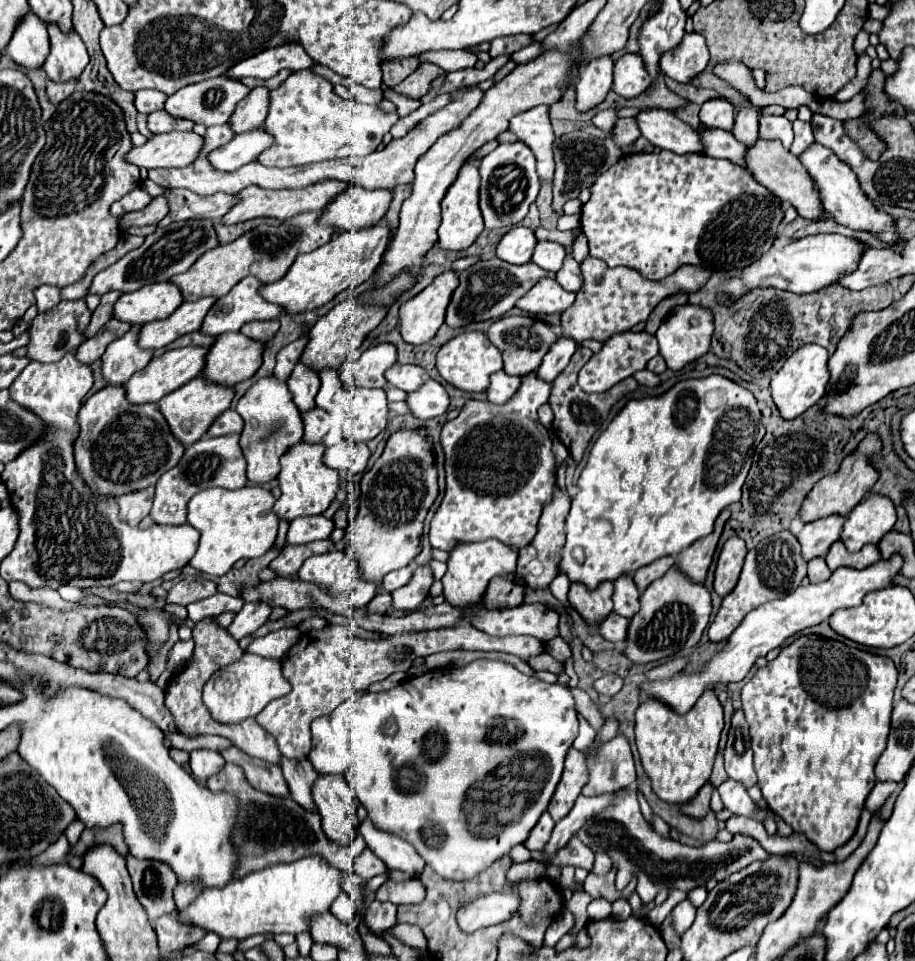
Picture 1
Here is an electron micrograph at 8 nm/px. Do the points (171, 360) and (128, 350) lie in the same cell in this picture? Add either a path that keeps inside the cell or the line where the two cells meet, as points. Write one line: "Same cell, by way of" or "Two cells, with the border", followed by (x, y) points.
Two cells, with the border (124, 385), (131, 376), (136, 375), (145, 366), (148, 366), (156, 353)

